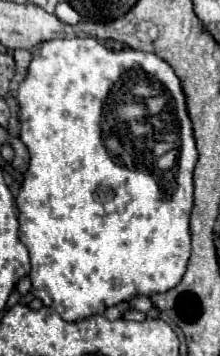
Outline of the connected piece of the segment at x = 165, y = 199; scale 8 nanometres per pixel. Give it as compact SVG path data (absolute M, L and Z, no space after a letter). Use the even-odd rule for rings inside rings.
M94 37L52 39L38 47L28 75L18 89L18 103L22 121L20 139L30 151L30 165L16 197L20 211L18 237L26 245L32 263L30 293L46 307L56 309L64 321L82 321L92 315L104 315L108 307L130 303L134 297L150 297L174 289L190 257L188 221L192 209L192 171L198 151L184 93L172 67L152 53L132 49L110 51ZM122 73L130 75L130 81L152 85L156 99L166 101L166 105L162 105L162 141L170 141L178 145L178 149L160 155L160 163L152 149L134 149L134 145L118 147L116 141L106 139L104 125L98 129L98 117L104 113L110 85L120 81ZM162 169L174 171L174 183L158 181L164 175Z

